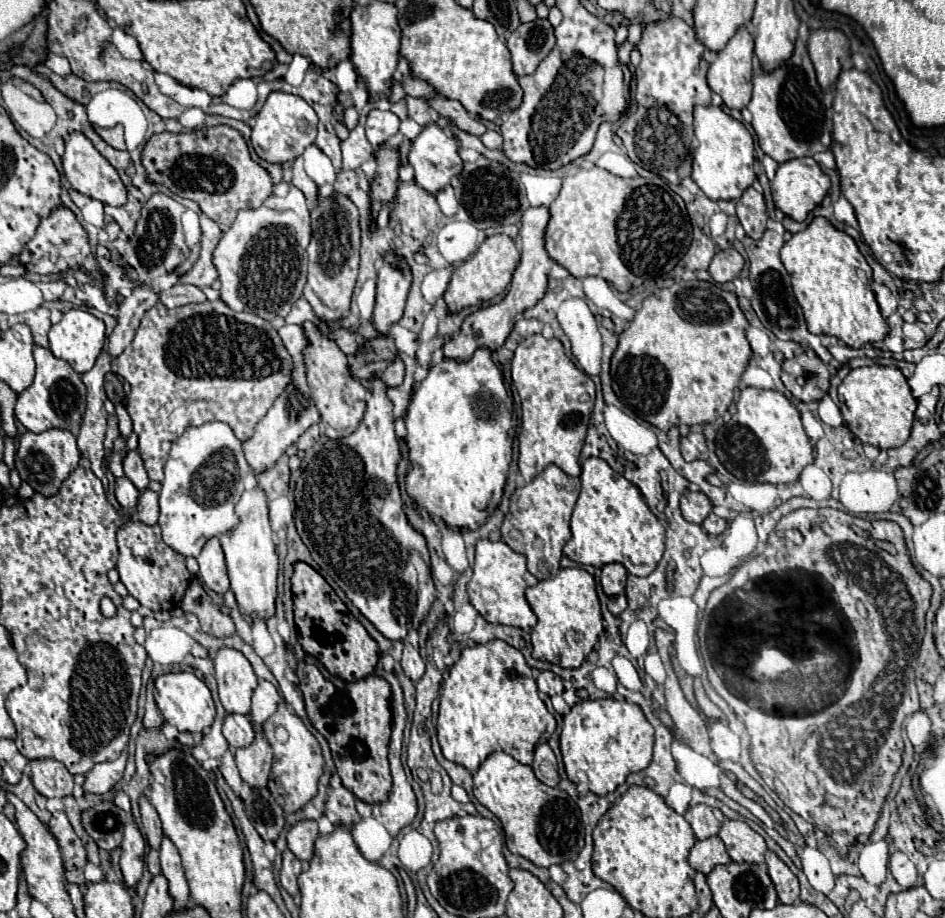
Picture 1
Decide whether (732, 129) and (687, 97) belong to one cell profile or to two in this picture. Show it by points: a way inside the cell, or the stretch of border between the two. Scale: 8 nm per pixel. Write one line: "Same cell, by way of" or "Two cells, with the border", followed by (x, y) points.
Two cells, with the border (691, 176), (693, 153), (696, 145), (695, 132), (693, 129), (694, 106), (709, 106), (711, 103)

